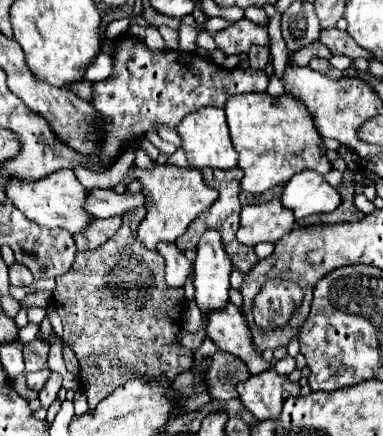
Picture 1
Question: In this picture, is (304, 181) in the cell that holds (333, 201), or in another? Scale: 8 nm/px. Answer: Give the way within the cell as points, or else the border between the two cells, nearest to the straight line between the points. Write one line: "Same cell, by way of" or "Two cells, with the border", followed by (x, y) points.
Same cell, by way of (316, 195)

